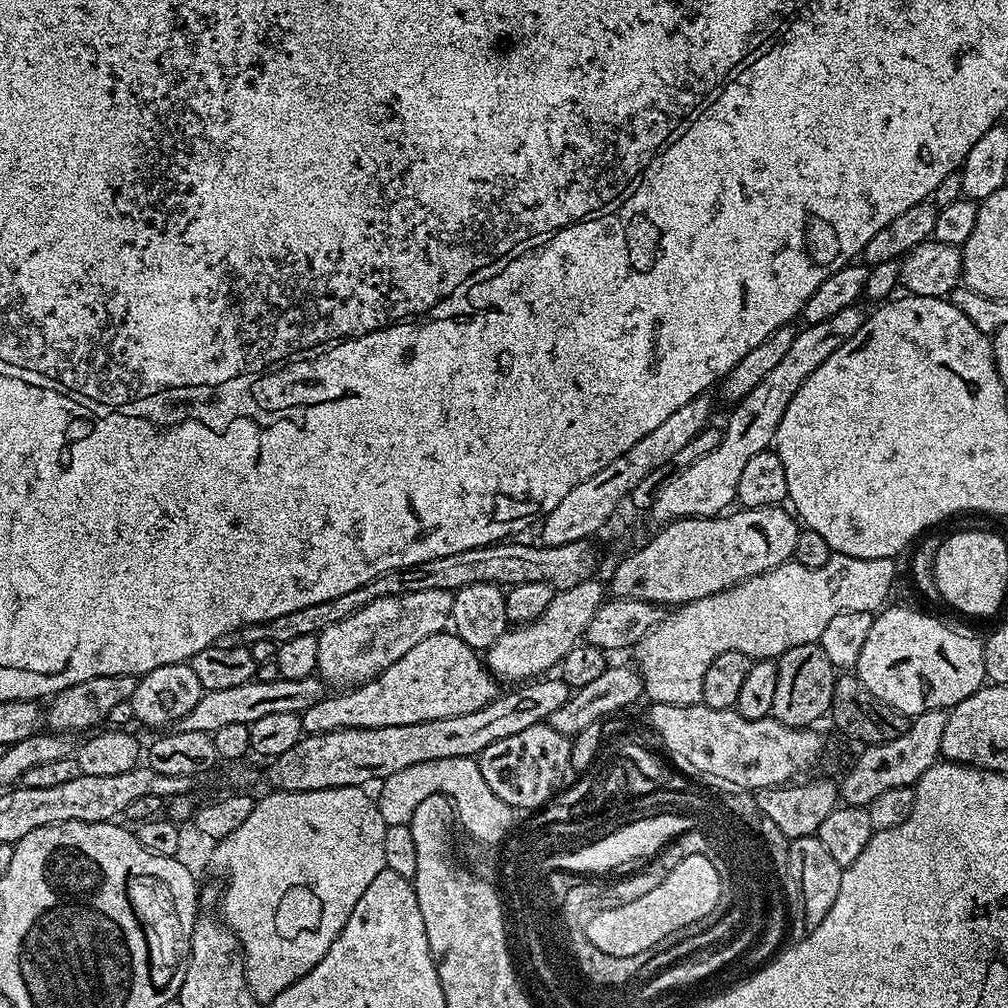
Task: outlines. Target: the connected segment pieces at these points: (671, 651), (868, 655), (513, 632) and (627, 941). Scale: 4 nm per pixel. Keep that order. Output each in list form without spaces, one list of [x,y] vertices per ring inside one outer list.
[[[835,554],[818,570],[789,562],[713,596],[679,605],[636,644],[634,664],[644,680],[643,695],[654,704],[701,703],[702,678],[718,654],[738,650],[753,661],[776,660],[794,646],[817,643],[830,618],[846,610],[875,613],[883,609],[896,580],[896,563],[895,559],[863,560]]]
[[[885,607],[875,613],[870,634],[862,645],[862,654],[858,654],[854,669],[854,675],[870,695],[911,718],[939,708],[950,710],[958,702],[970,698],[970,694],[985,687],[984,640],[981,637],[976,637],[972,632],[963,632],[928,612],[892,607]]]
[[[593,578],[578,582],[578,586],[559,589],[556,597],[542,610],[538,619],[528,624],[509,627],[508,631],[486,650],[486,663],[493,676],[512,682],[528,682],[543,677],[557,667],[560,661],[570,654],[572,648],[581,643],[584,632],[590,624],[590,618],[602,607],[606,599],[606,588]]]
[[[696,853],[690,858],[682,858],[682,862],[666,874],[666,882],[662,882],[662,886],[654,886],[650,894],[634,898],[634,902],[626,902],[626,906],[594,912],[586,920],[584,932],[590,942],[606,954],[620,958],[634,955],[649,949],[648,944],[652,944],[652,940],[660,940],[660,936],[672,932],[672,928],[686,926],[710,915],[718,904],[719,888],[718,872],[710,858]]]

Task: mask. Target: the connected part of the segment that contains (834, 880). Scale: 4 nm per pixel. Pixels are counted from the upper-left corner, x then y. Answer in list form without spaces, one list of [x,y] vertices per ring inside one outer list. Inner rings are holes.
[[[807,836],[791,841],[788,845],[788,870],[791,891],[787,896],[787,911],[790,913],[790,931],[793,937],[804,938],[816,931],[818,922],[830,914],[834,898],[838,898],[838,886],[842,886],[844,869],[834,862],[834,857],[822,846],[818,837]]]

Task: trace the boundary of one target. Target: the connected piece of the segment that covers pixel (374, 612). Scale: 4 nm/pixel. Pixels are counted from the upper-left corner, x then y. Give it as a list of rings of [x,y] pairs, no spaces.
[[[418,590],[418,594],[402,594],[390,598],[378,598],[362,610],[326,626],[316,636],[318,642],[318,666],[321,680],[332,684],[336,690],[351,690],[382,675],[402,654],[418,646],[422,638],[438,634],[449,627],[452,618],[453,593],[446,590]]]

